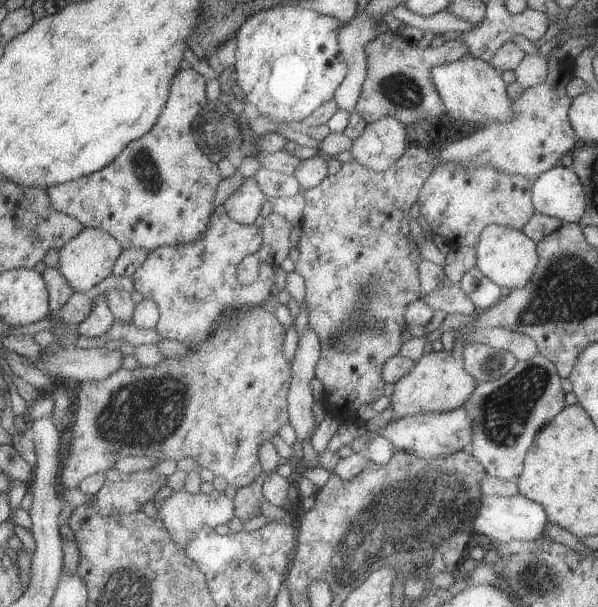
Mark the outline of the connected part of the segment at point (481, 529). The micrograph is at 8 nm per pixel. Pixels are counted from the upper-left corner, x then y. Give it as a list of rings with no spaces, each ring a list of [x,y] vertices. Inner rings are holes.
[[[482,494],[478,516],[472,523],[475,533],[486,535],[493,543],[517,540],[528,542],[544,535],[545,526],[549,523],[545,510],[534,501],[517,494],[511,497],[490,496]]]

